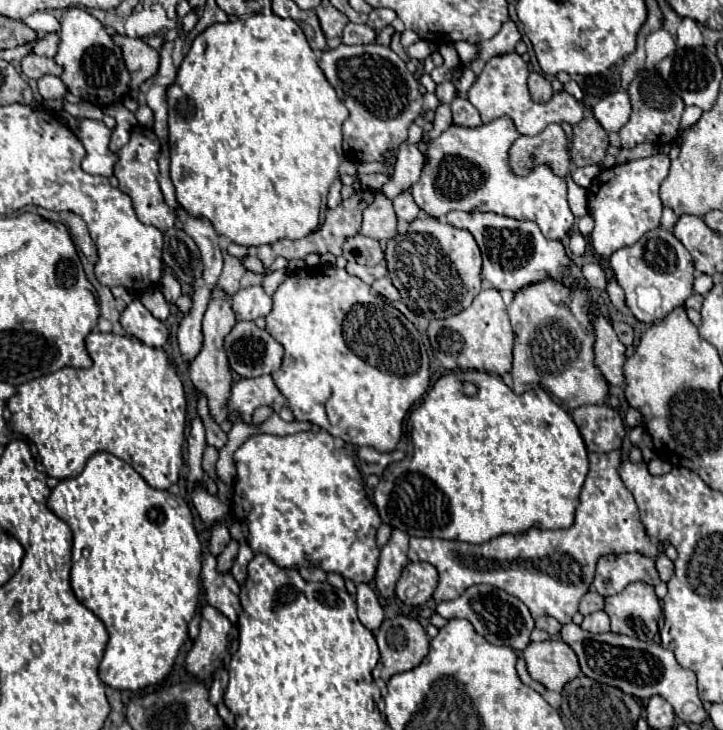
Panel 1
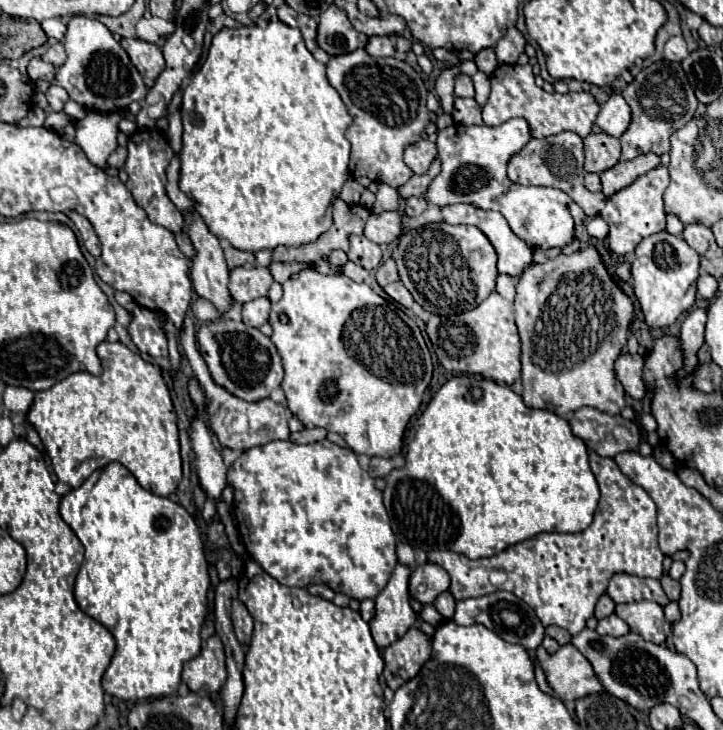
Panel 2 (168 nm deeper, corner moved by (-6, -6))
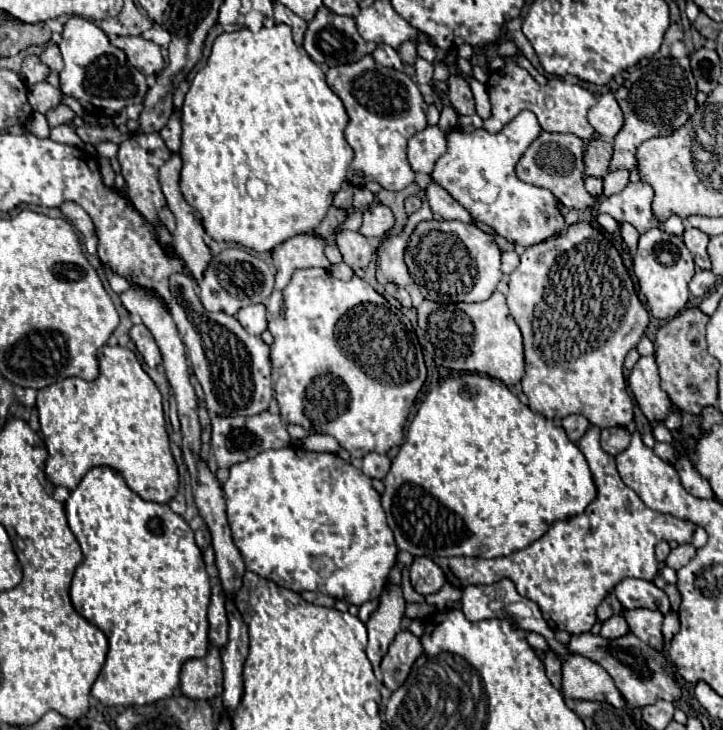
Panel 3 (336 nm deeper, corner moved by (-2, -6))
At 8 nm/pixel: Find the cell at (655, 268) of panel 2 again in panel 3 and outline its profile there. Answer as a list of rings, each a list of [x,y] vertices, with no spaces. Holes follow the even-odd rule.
[[[653,227],[643,233],[639,237],[639,247],[633,257],[633,271],[639,279],[641,293],[647,297],[651,313],[657,319],[673,319],[679,311],[685,309],[689,301],[689,281],[695,273],[695,265],[681,237],[669,235],[659,227]]]

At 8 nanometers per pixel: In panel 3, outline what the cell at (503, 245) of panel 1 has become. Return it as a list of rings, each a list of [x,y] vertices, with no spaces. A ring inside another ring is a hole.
[[[431,181],[425,187],[427,193],[427,203],[431,207],[431,211],[435,211],[437,215],[441,215],[443,219],[459,219],[463,223],[471,223],[471,215],[467,215],[467,209],[463,209],[459,203],[455,203],[455,199],[435,181]]]

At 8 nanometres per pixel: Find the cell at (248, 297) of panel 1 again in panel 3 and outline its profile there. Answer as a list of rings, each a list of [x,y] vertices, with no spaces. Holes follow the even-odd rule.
[[[255,305],[255,307],[243,307],[243,311],[237,313],[237,321],[243,325],[243,329],[251,335],[261,335],[267,329],[267,317],[265,317],[265,307]]]

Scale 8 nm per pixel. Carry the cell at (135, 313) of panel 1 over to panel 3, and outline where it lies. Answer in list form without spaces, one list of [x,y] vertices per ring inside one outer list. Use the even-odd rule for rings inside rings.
[[[133,325],[133,329],[131,329],[131,341],[135,343],[137,351],[143,355],[145,363],[151,369],[161,363],[161,351],[159,351],[153,335],[149,333],[149,329],[145,325]]]

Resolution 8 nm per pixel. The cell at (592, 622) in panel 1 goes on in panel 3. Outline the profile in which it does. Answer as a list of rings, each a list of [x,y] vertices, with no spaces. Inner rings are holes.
[[[613,615],[601,627],[601,637],[605,637],[605,639],[619,639],[627,633],[629,633],[629,629],[627,629],[627,621],[623,619],[623,615]]]

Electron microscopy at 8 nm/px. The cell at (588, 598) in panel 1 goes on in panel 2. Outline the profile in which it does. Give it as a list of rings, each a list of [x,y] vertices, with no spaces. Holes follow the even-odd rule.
[[[601,595],[597,605],[595,605],[595,619],[609,617],[613,611],[615,611],[615,603],[611,601],[611,597],[609,595]]]

